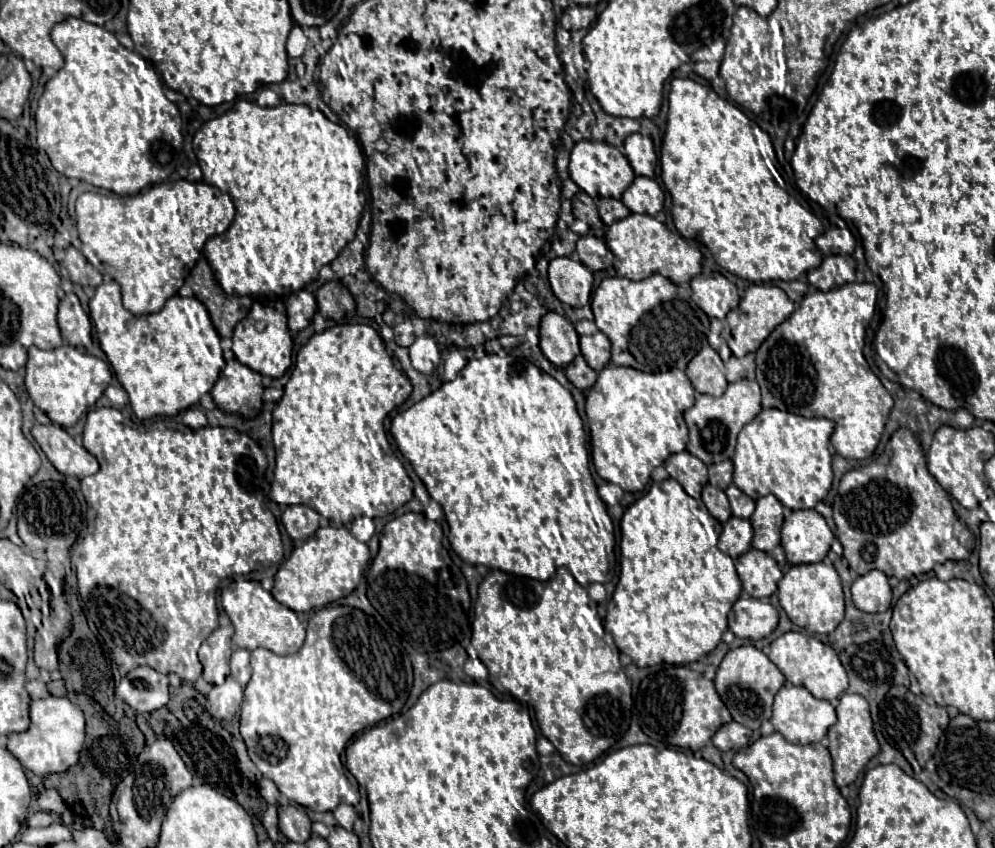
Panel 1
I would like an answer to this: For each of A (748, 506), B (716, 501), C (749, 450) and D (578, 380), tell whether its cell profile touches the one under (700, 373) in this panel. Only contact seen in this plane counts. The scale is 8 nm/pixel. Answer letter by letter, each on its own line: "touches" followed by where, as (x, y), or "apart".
A: apart
B: apart
C: apart
D: apart

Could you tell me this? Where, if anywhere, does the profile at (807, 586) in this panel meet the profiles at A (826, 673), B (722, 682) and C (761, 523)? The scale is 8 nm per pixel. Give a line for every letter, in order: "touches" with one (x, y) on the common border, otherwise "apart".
A: touches (805, 632)
B: apart
C: apart

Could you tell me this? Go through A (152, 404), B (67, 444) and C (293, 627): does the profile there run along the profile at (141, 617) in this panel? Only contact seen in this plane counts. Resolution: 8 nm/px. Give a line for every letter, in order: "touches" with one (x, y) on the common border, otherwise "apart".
A: touches (161, 418)
B: touches (94, 458)
C: touches (218, 601)

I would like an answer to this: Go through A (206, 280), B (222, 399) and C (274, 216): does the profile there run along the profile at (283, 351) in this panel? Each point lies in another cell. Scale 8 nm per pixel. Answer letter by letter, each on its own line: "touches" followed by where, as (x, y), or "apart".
A: touches (242, 318)
B: touches (249, 367)
C: touches (270, 296)

